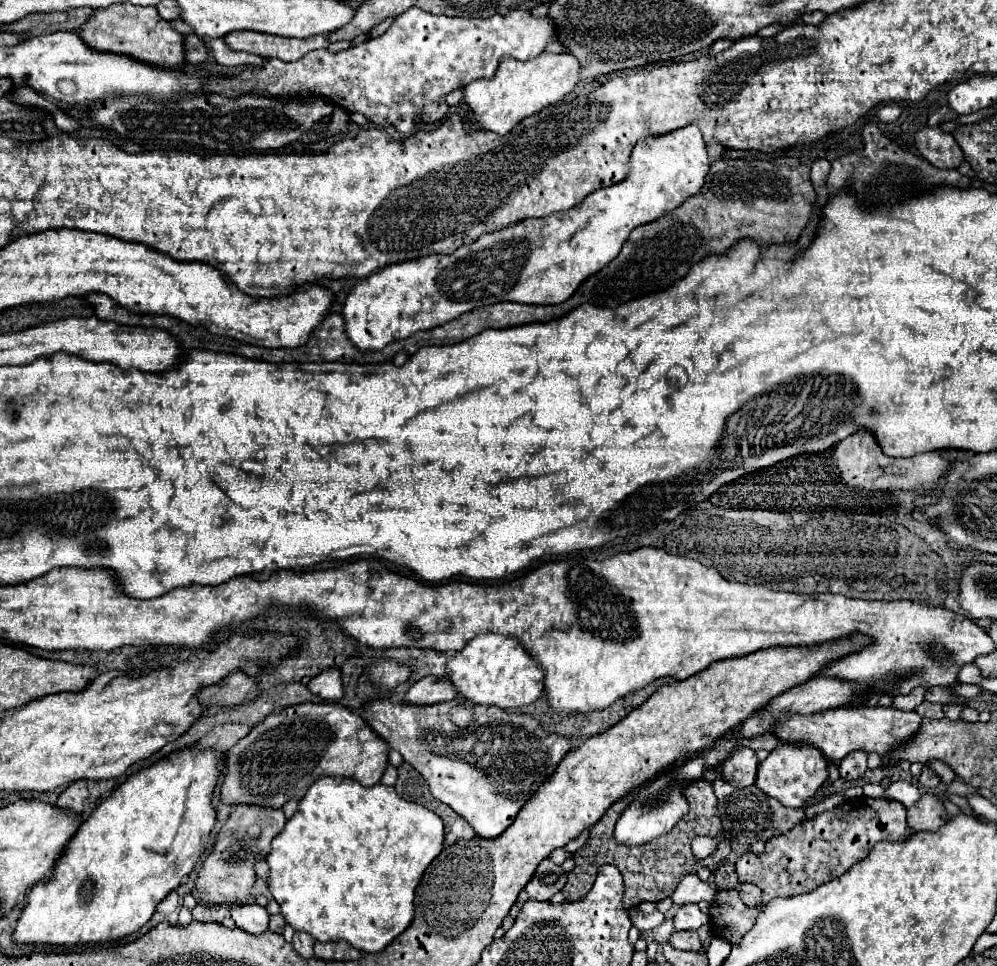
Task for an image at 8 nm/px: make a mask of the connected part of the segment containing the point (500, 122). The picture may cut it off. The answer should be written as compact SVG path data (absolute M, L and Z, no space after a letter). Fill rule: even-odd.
M541 53L537 55L535 59L529 59L529 61L515 61L515 59L505 59L501 65L499 65L499 71L495 73L493 79L475 79L473 83L469 83L465 87L465 101L469 103L469 107L473 109L473 117L475 121L479 123L481 129L487 129L487 131L495 131L497 135L505 135L509 133L521 119L533 115L533 113L539 113L543 107L551 105L551 103L557 103L559 99L563 99L567 93L573 91L573 87L577 85L579 81L579 61L569 55L569 53L559 53L559 55L553 55L553 53Z

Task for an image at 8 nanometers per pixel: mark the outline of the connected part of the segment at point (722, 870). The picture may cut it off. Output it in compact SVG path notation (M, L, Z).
M723 863L719 865L715 871L713 871L713 877L715 877L715 885L719 891L727 891L727 889L735 889L737 887L737 873L735 873L735 865L731 863Z

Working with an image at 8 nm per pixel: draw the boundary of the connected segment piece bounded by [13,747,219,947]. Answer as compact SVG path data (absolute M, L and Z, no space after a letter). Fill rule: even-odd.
M197 747L175 751L167 759L133 773L85 819L75 839L71 839L67 855L55 867L55 875L29 891L27 905L13 931L13 941L17 945L75 947L121 941L137 933L151 919L155 907L193 871L195 861L205 851L215 825L211 797L217 777L217 751Z

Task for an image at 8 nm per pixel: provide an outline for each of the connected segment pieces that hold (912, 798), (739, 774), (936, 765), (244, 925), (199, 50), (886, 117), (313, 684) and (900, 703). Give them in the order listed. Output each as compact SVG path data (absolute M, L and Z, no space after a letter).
M897 781L885 789L885 797L895 799L895 801L903 803L905 807L913 807L919 801L921 791L919 791L919 787L913 787L907 781Z
M743 749L731 755L721 769L723 779L733 787L751 787L757 777L757 757L753 749Z
M931 761L931 763L927 763L939 777L941 777L941 781L947 785L947 783L951 783L957 775L955 775L955 771L951 769L951 767L947 767L947 763L941 763L941 761Z
M257 903L231 907L231 919L237 923L239 929L253 935L261 935L263 931L269 929L269 913Z
M185 35L185 61L187 63L203 63L207 59L207 49L201 39L195 39L195 35Z
M885 105L885 107L879 109L877 119L887 123L887 121L895 121L899 115L901 115L901 107L897 107L897 105Z
M327 669L307 683L309 691L323 697L325 701L339 701L343 697L343 683L339 669Z
M917 687L909 695L897 695L897 697L893 697L892 706L905 711L915 710L924 700L925 692L924 687Z

